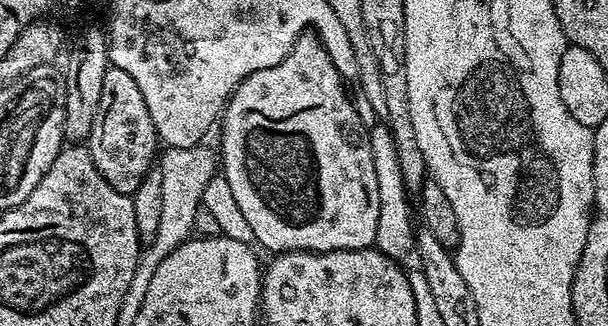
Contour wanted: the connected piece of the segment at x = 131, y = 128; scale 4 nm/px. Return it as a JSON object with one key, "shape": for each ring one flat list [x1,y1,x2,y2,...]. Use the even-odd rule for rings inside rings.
{"shape":[[109,66,102,84,98,121,94,121,86,146,98,173,102,173,108,184,123,195,136,191,148,170,157,162,158,136,154,121,150,117,150,109,146,109,146,97,142,97,142,89,138,89,138,81,134,81,130,73,122,73,122,69]]}

